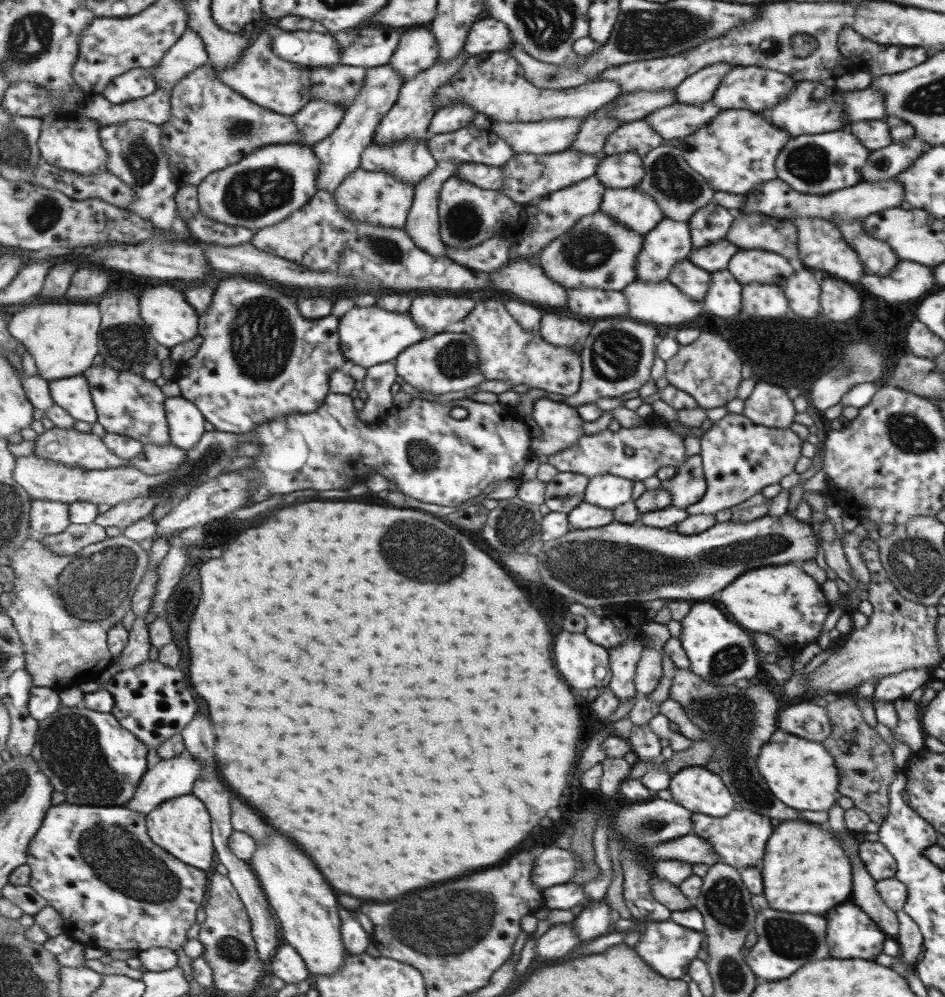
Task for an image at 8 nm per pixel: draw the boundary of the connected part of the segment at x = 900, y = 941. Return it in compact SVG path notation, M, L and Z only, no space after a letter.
M897 910L896 920L898 921L898 932L893 940L897 943L900 961L895 961L891 970L897 972L905 979L908 969L913 969L917 962L918 954L921 953L922 937L919 928L911 921L903 910Z

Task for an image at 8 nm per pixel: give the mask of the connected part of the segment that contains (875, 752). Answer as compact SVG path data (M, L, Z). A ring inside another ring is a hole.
M852 693L839 695L834 702L827 703L826 713L830 722L829 736L820 743L833 757L838 770L837 790L852 800L854 807L862 810L871 822L880 825L889 810L888 788L899 765L899 754L883 741L883 738L861 717Z

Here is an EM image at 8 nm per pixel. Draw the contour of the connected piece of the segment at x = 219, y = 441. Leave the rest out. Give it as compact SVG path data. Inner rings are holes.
M214 429L205 432L201 442L190 448L187 460L171 472L149 476L134 466L116 467L106 470L87 471L81 468L67 467L57 461L43 459L35 454L16 459L13 478L21 484L33 500L63 502L71 506L77 502L91 502L95 505L106 504L111 508L137 498L155 505L169 501L172 508L177 507L189 496L195 486L201 486L208 480L215 480L225 473L235 472L236 467L249 462L241 460L241 436L231 432Z

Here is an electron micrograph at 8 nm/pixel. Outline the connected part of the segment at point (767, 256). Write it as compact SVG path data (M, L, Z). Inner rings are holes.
M738 249L726 268L739 284L775 284L783 282L795 271L795 263L779 254L763 249Z

